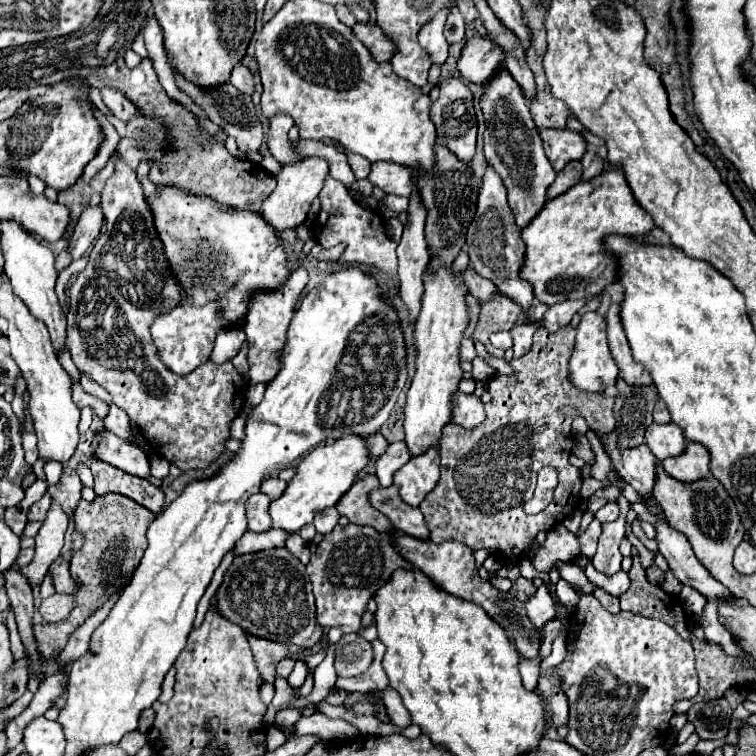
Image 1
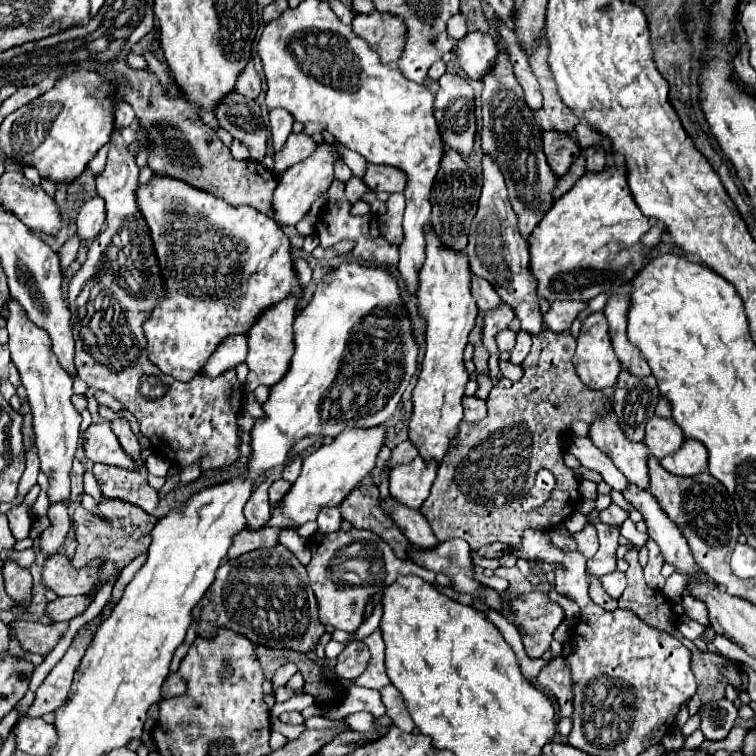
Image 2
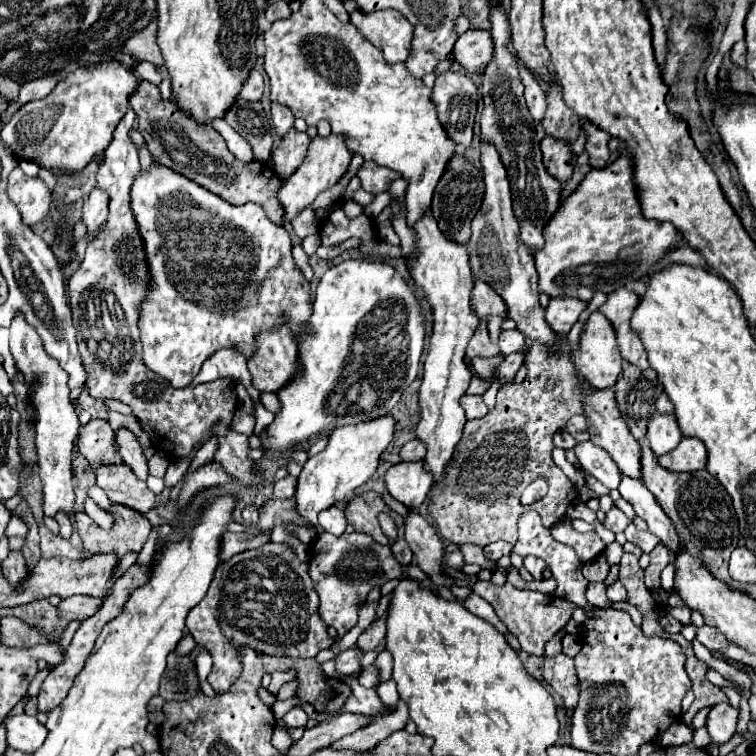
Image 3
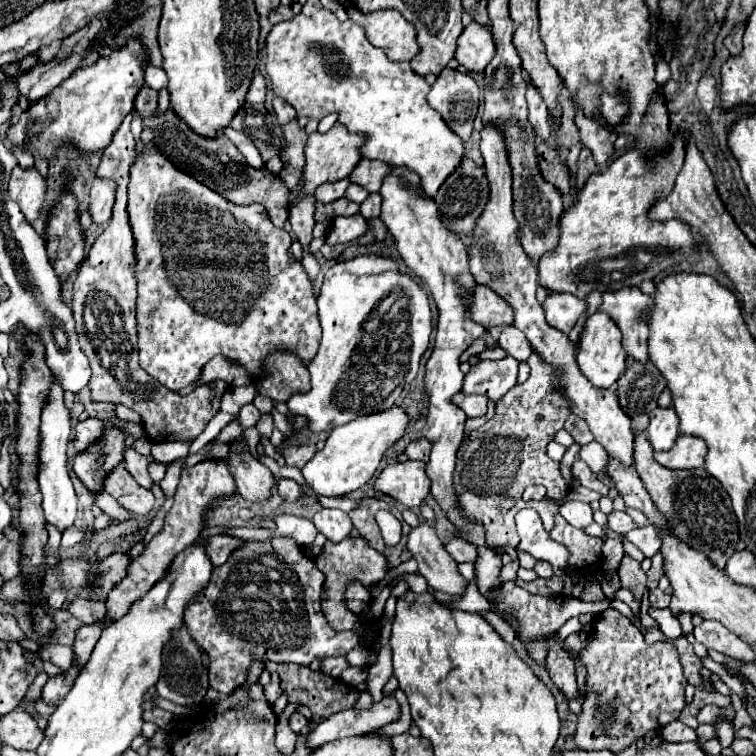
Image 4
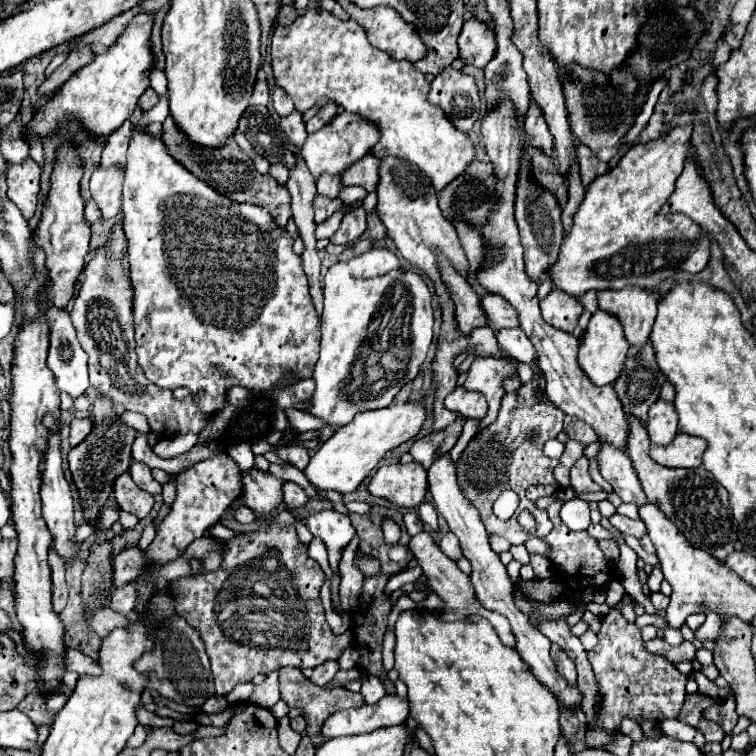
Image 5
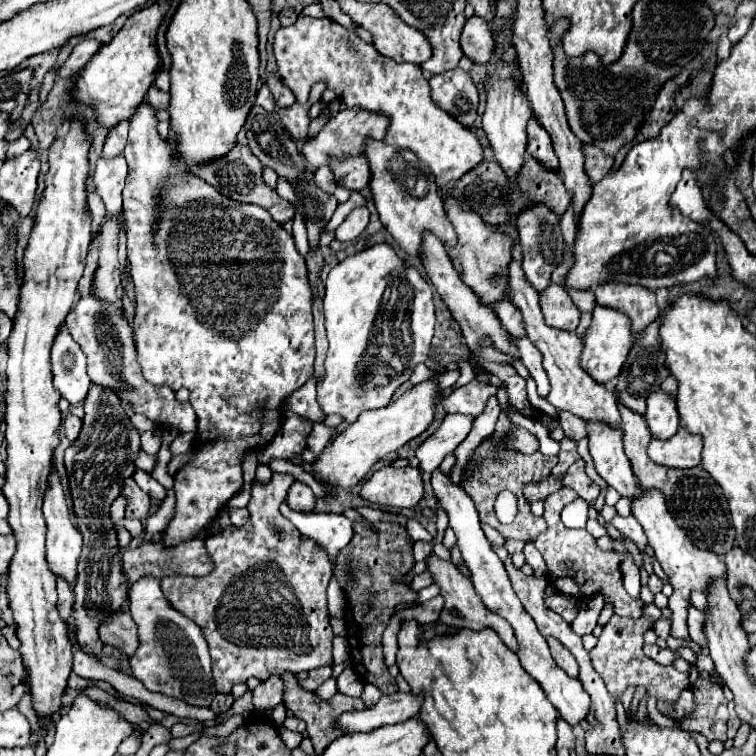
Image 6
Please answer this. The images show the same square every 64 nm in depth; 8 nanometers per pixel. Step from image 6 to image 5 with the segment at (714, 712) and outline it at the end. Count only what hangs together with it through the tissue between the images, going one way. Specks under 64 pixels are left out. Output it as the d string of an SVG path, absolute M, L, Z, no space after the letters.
M702 720L698 724L698 732L702 732L702 736L708 742L720 742L724 738L724 730L718 724L712 724L712 722L706 722L706 720Z

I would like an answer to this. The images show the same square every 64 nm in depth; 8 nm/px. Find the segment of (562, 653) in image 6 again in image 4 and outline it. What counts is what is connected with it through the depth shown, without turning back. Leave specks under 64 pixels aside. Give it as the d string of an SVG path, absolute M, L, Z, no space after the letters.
M552 648L546 658L548 674L550 680L558 690L564 692L566 700L576 700L578 698L578 684L576 684L576 670L574 670L574 660L570 658L568 652L562 648Z

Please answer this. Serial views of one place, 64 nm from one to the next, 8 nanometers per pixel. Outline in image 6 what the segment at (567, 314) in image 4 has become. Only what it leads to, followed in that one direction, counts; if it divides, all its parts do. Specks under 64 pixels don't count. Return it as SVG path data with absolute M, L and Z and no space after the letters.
M550 284L540 296L540 306L546 324L552 328L574 332L580 324L580 310L572 302L564 286Z

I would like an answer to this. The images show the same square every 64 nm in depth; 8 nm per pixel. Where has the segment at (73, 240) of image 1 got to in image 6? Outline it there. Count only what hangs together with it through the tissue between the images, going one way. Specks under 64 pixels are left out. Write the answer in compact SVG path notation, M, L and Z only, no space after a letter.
M122 156L112 160L104 160L104 158L98 160L92 182L96 192L104 200L108 216L114 216L122 210L122 188L124 188L126 176L128 176L128 168Z

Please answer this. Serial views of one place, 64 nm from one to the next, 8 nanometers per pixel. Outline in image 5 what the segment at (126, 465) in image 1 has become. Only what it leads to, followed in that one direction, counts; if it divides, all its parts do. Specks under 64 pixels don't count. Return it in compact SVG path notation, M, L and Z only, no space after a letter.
M74 418L72 424L70 424L70 444L72 446L78 446L82 440L86 440L86 436L90 434L92 430L92 420L90 418Z

